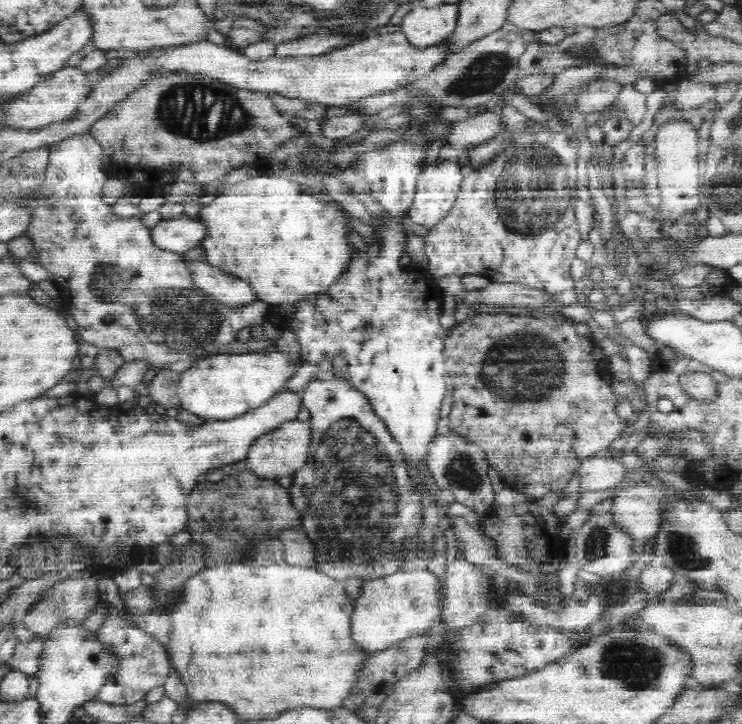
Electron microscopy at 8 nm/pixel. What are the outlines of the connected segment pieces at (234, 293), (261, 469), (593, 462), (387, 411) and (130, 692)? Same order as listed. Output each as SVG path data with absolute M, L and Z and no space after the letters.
M184 253L180 256L187 265L186 269L195 287L210 293L220 303L236 308L257 300L246 280L224 272L219 264L214 264L202 257L188 262L184 260Z
M296 419L282 423L276 430L261 435L261 438L250 449L245 461L248 468L262 478L279 479L284 476L292 476L306 464L311 451L310 445L311 423Z
M597 455L583 459L576 471L580 477L579 492L600 492L618 486L630 469L621 458Z
M396 219L382 222L385 222L385 227L377 228L377 231L385 238L383 244L377 249L369 246L370 250L365 256L358 253L349 271L326 294L296 302L290 326L300 344L300 357L303 361L333 361L334 356L339 353L346 357L344 364L347 367L347 376L370 399L374 412L382 419L388 433L400 447L414 491L420 494L420 506L425 505L428 508L426 494L430 488L427 482L430 476L427 472L427 456L441 418L442 401L448 393L444 382L445 359L442 355L446 329L438 320L440 304L418 304L416 284L410 282L410 276L406 276L404 268L399 264L404 248L402 245L407 236L402 232L402 223Z
M112 614L104 619L99 632L103 640L115 644L115 651L121 656L121 663L109 682L102 686L99 695L96 696L97 700L112 704L131 704L143 701L152 688L164 685L172 664L162 644L152 639L148 633L131 626L127 619Z

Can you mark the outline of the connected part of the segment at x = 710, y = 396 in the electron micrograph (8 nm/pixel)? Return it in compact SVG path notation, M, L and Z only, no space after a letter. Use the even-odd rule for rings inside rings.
M684 372L679 376L679 383L688 399L696 401L698 406L719 399L721 388L713 376L704 372Z

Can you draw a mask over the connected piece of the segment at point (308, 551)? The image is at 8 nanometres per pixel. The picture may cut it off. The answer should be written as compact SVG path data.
M302 528L290 529L279 534L279 539L285 547L286 559L298 566L316 567L317 546Z

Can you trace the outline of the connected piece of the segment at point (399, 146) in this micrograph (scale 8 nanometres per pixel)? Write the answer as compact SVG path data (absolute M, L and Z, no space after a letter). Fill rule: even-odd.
M400 141L383 153L374 153L372 151L364 155L354 168L358 175L363 176L371 184L371 194L379 198L379 203L384 206L386 211L389 211L392 218L409 210L412 196L414 196L416 176L424 166L422 165L424 151L418 149L418 147L412 147L406 141Z

